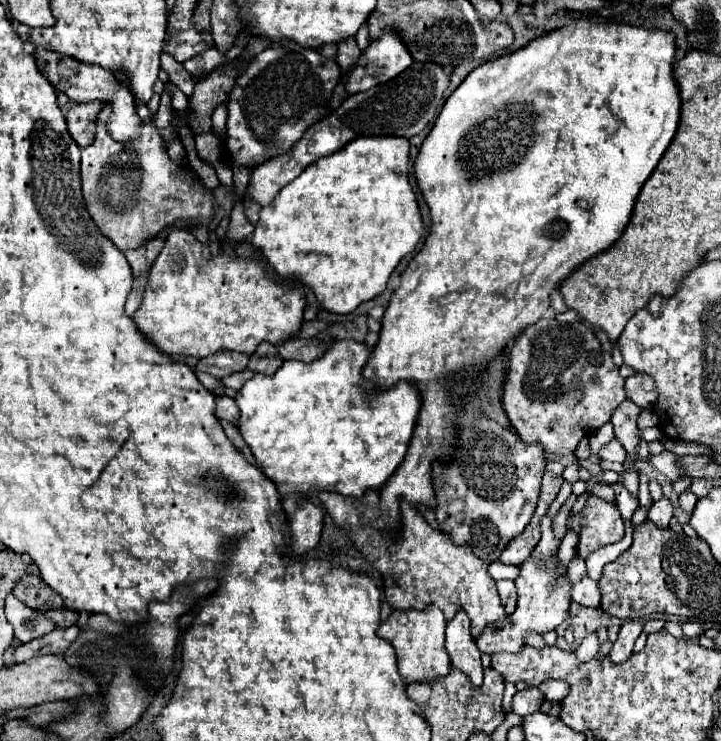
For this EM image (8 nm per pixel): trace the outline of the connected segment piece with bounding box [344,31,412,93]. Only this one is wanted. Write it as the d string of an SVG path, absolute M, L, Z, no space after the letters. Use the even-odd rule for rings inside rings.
M390 31L386 35L382 35L378 41L370 41L370 47L362 53L358 65L350 71L344 73L344 81L346 81L346 91L348 93L358 93L358 91L368 91L380 83L386 83L390 79L394 79L396 75L400 75L404 69L408 69L408 65L412 63L410 53L406 51L404 43L400 41L400 37Z

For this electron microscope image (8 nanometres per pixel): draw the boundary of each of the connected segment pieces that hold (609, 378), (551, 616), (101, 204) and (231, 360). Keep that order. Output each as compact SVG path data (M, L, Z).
M540 319L524 329L510 349L510 371L504 385L504 409L524 443L540 443L546 453L562 457L576 449L582 437L610 421L612 411L626 399L624 379L612 357L600 347L594 331L582 321L558 323L556 319Z
M558 555L552 557L550 563L540 563L536 559L526 559L520 565L520 577L514 580L518 587L518 607L512 615L508 615L504 621L498 621L490 625L476 641L478 649L482 653L520 653L522 647L526 645L526 635L530 631L536 633L546 633L556 629L566 617L568 617L568 607L570 607L570 579L568 575L558 575Z
M104 105L104 109L98 113L96 119L96 135L94 143L82 149L82 161L80 161L80 181L82 181L82 191L84 191L84 201L90 217L120 251L126 249L136 249L146 241L148 237L156 237L162 229L174 225L176 221L198 221L200 227L204 227L204 221L210 219L214 199L212 191L206 189L204 185L196 183L184 173L180 165L176 165L166 149L164 149L164 139L160 137L160 131L152 125L152 121L142 123L142 133L138 139L130 143L118 143L108 137L106 131L106 119L110 117L110 105Z
M220 351L216 355L210 355L210 357L204 357L198 361L196 365L196 371L206 371L210 375L214 375L216 379L224 379L228 377L230 373L236 373L236 371L244 371L246 365L248 365L248 355L242 355L242 353L230 353L230 351Z

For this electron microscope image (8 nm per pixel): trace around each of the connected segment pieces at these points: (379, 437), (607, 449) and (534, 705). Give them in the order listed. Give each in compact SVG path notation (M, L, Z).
M334 341L326 353L322 353L322 357L318 357L316 361L312 363L302 363L302 361L284 361L282 367L272 375L262 375L262 373L256 373L252 375L244 385L242 389L238 391L236 395L236 405L240 409L240 417L238 417L238 433L244 437L246 445L250 447L256 463L262 467L262 471L266 473L266 477L276 485L278 493L280 493L280 499L282 497L288 497L290 493L298 495L298 493L320 493L320 491L332 491L332 493L342 493L346 497L362 497L368 489L380 489L386 479L398 469L398 465L402 463L406 451L408 451L408 445L410 445L410 437L412 437L412 431L414 431L414 425L416 425L416 419L418 419L418 411L420 411L420 393L418 389L408 383L408 381L400 381L396 387L388 389L388 391L374 391L370 387L370 383L364 381L362 377L362 367L366 365L370 357L370 349L364 345L364 343L358 343L358 341Z
M612 439L608 445L604 445L600 449L600 457L604 461L618 461L618 463L622 463L622 453L624 453L624 449L622 449L618 439Z
M526 687L524 691L518 691L514 695L514 701L512 701L512 711L516 715L530 715L530 713L536 713L540 711L540 705L544 701L544 695L538 687Z

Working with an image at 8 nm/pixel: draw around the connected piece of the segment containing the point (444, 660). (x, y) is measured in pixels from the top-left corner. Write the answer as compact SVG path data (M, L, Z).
M428 607L426 611L398 611L394 610L388 621L384 621L378 629L378 635L386 639L398 657L398 669L402 679L410 683L426 683L434 679L442 679L450 671L450 657L444 649L444 629L446 619L442 611L436 607Z

